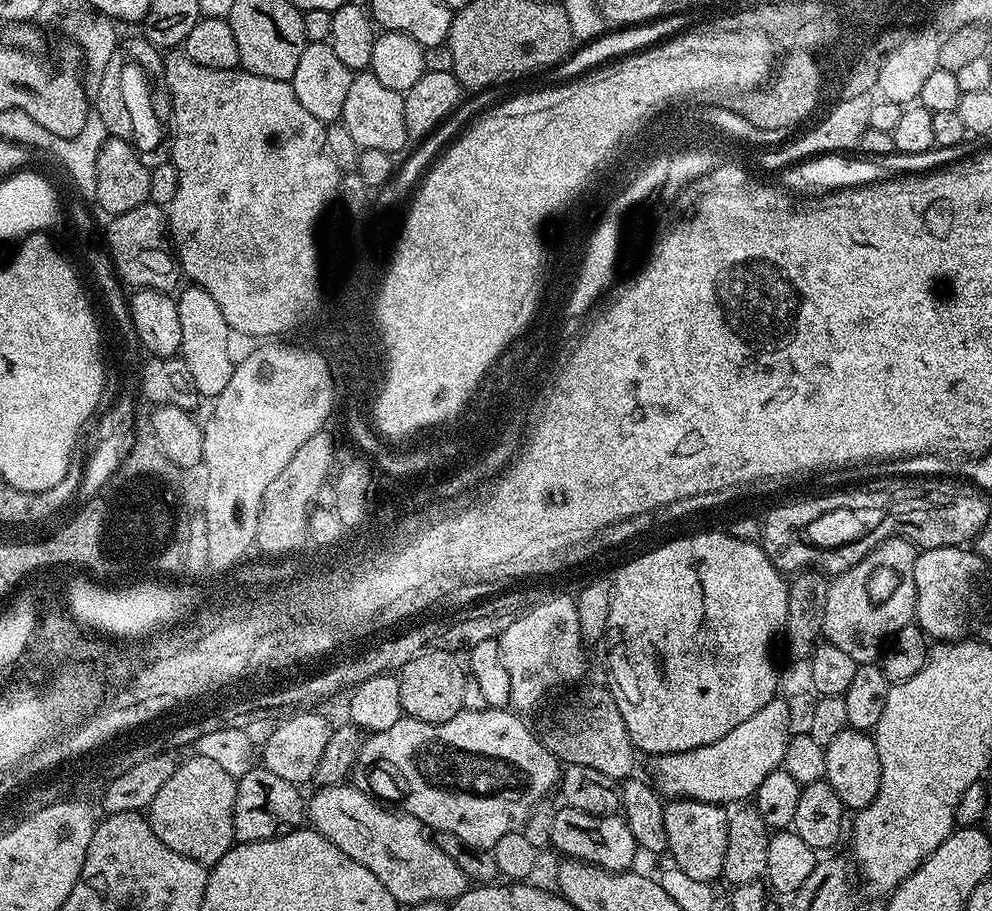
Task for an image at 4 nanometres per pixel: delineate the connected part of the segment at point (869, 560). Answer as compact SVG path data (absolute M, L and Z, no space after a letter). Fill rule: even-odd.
M885 538L873 552L864 555L862 562L839 573L833 579L836 581L828 584L823 639L850 654L857 665L873 663L881 655L881 645L899 628L913 623L916 615L914 562L917 555L918 549L910 541Z

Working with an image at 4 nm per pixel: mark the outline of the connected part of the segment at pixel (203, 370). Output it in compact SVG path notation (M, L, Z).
M199 286L187 287L179 289L176 302L178 323L182 326L182 346L178 355L186 362L186 366L190 366L190 375L194 378L194 386L198 386L201 397L215 398L222 394L222 390L226 390L232 377L234 359L232 360L232 348L228 345L230 329L226 318L222 318L222 310L218 310L218 302L214 302L206 290Z

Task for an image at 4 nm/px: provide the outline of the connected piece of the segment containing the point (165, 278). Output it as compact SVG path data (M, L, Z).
M149 202L134 206L134 210L126 210L126 214L113 216L107 222L106 252L111 257L116 276L125 285L128 283L129 289L153 288L159 292L171 293L181 283L182 269L170 243L166 212L161 205Z

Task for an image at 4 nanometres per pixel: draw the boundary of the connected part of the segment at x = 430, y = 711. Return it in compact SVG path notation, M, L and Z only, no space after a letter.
M425 650L416 654L398 672L399 694L405 715L416 720L437 724L449 721L463 707L463 688L466 670L453 651Z

